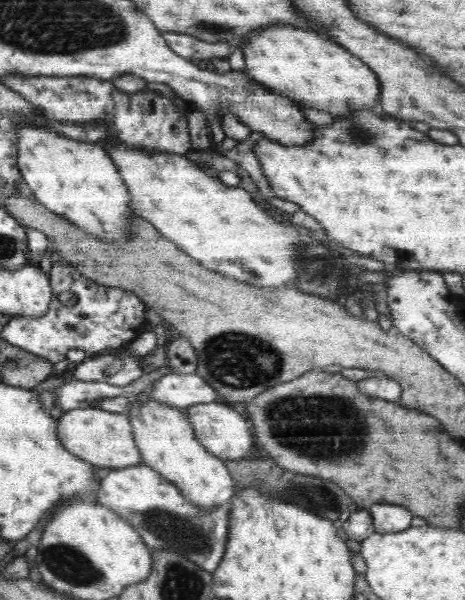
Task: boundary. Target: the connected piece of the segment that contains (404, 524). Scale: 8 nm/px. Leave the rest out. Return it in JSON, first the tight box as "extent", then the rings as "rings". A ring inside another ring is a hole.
{"extent":[368,504,414,533],"rings":[[[375,504],[368,508],[371,518],[379,533],[392,533],[407,530],[414,517],[409,510],[395,504]]]}

